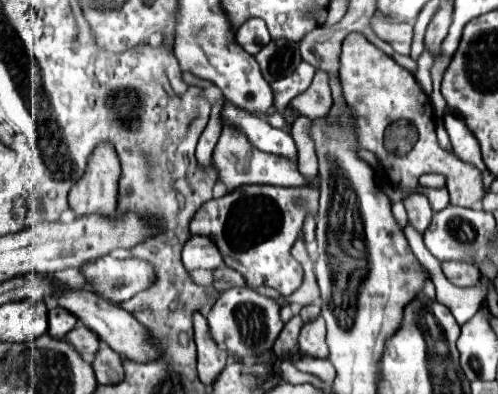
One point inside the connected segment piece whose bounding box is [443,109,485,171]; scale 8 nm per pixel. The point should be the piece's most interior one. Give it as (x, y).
(465, 146)

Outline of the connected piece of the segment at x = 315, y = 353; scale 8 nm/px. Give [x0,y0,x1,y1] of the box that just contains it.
[299,317,329,357]

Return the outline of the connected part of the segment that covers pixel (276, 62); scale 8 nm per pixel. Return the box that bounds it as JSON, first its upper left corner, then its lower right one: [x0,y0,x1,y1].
[255,39,301,83]

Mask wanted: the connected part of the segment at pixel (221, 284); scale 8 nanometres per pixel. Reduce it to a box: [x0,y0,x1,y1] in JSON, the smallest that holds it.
[213,267,245,293]

